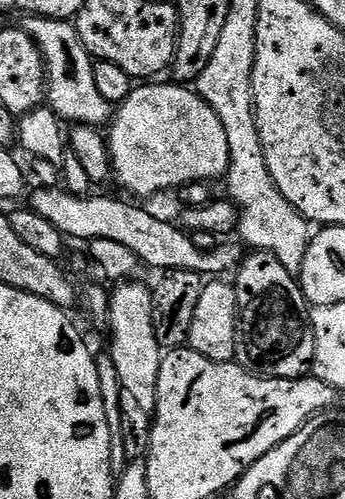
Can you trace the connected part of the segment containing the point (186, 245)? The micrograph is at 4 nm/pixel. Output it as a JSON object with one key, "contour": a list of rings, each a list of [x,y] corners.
{"contour":[[[65,188],[38,189],[34,194],[29,194],[29,208],[36,215],[44,215],[48,223],[54,224],[67,239],[74,237],[83,243],[96,239],[113,239],[121,243],[137,255],[139,262],[151,265],[154,269],[169,271],[192,271],[203,275],[226,275],[226,272],[237,270],[243,256],[243,250],[238,250],[234,245],[215,244],[212,249],[201,249],[192,243],[191,234],[185,229],[141,209],[133,200],[117,201],[114,197],[96,197],[96,195],[78,196],[67,192]]]}

